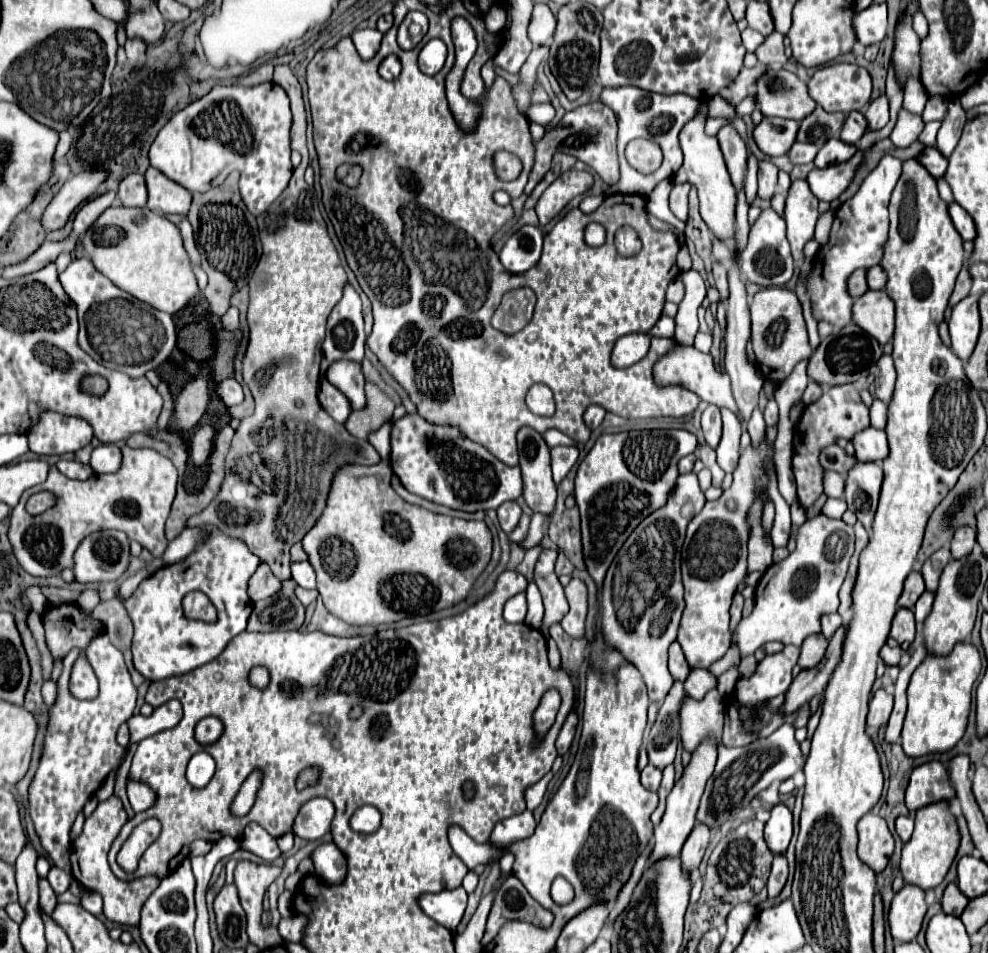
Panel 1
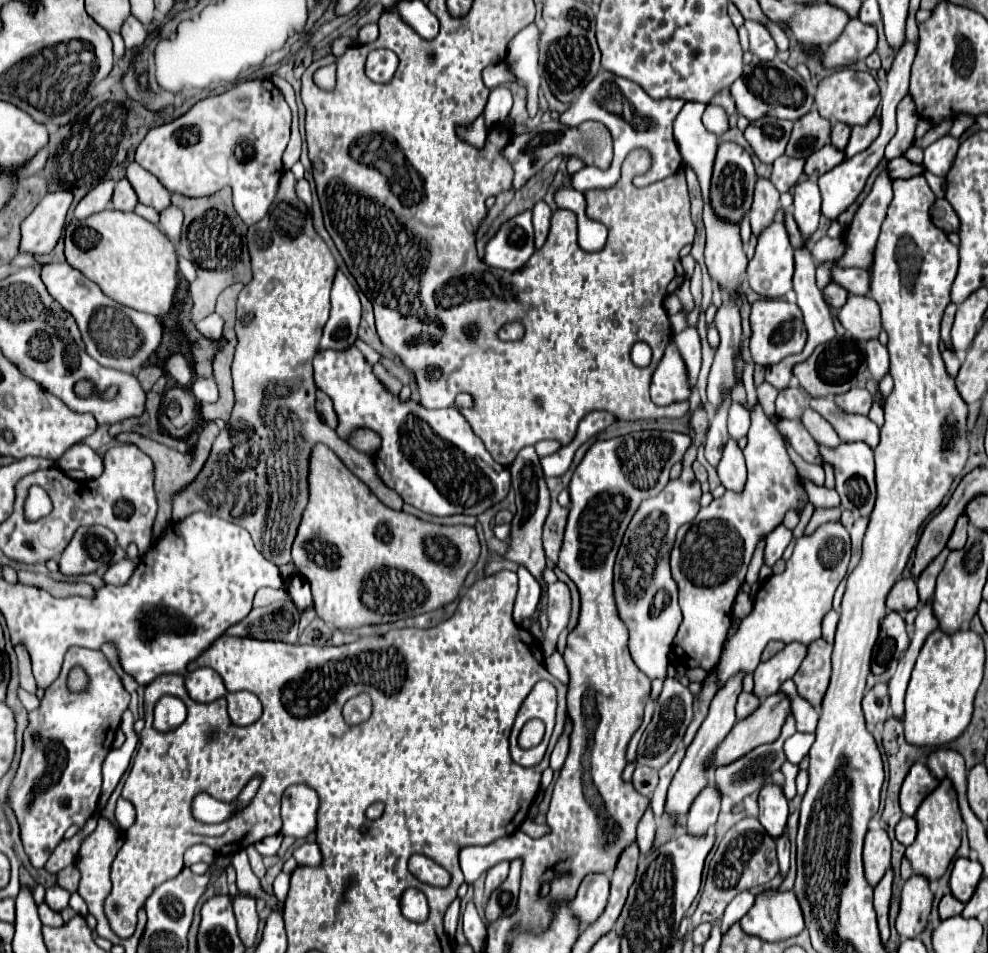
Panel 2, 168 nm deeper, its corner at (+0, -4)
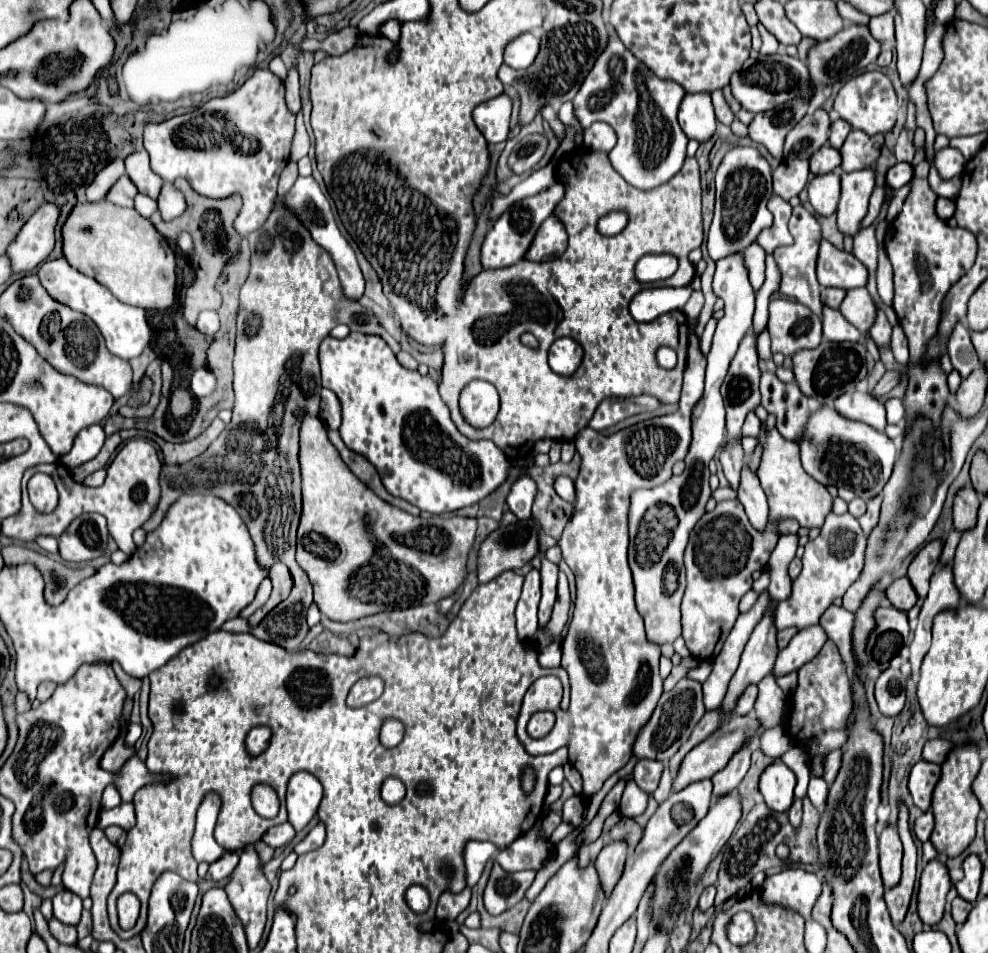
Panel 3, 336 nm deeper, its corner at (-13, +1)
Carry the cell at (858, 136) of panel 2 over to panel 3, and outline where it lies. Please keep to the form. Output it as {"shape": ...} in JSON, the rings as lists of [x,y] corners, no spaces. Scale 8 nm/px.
{"shape":[[[850,131],[844,145],[840,147],[842,163],[840,169],[844,173],[852,173],[858,169],[868,169],[880,157],[880,147],[884,145],[884,135],[868,137],[862,131]]]}

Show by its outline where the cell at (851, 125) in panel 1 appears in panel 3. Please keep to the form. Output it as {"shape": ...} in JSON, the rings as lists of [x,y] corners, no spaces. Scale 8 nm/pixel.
{"shape":[[[838,119],[838,121],[834,121],[832,125],[830,125],[830,145],[832,147],[836,147],[836,149],[840,149],[840,145],[844,143],[844,139],[848,137],[848,133],[850,133],[850,125],[846,123],[846,121],[842,121],[842,119]]]}

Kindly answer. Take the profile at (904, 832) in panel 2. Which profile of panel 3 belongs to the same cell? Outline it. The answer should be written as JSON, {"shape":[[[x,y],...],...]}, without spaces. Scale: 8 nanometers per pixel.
{"shape":[[[926,811],[926,813],[922,813],[922,815],[916,819],[914,833],[916,833],[916,837],[924,843],[924,841],[930,839],[932,829],[934,829],[934,815],[932,815],[932,811]]]}

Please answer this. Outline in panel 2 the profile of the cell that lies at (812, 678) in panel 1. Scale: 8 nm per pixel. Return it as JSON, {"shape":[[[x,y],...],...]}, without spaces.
{"shape":[[[777,692],[769,696],[749,718],[733,726],[729,736],[717,748],[711,766],[735,762],[743,754],[757,748],[759,744],[775,742],[775,736],[781,734],[787,716],[791,716],[791,702],[787,694]]]}

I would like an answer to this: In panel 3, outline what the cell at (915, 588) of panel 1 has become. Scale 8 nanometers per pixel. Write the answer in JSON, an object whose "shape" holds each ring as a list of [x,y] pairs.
{"shape":[[[900,577],[900,579],[894,579],[888,589],[886,589],[886,597],[888,601],[892,603],[892,607],[900,609],[900,611],[908,611],[916,605],[916,593],[908,581],[908,577]]]}

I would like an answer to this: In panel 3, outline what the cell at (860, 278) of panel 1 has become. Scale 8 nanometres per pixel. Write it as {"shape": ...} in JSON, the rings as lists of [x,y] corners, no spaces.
{"shape":[[[822,289],[820,299],[824,305],[838,309],[838,303],[840,303],[840,299],[844,299],[844,293],[846,291],[842,291],[842,289]]]}

